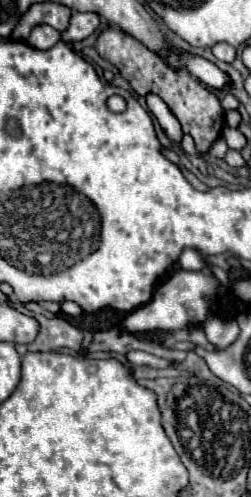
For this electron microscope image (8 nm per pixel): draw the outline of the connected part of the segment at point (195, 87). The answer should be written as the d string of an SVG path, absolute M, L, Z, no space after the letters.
M118 28L104 30L98 36L96 50L104 60L108 60L112 66L116 66L120 70L122 78L126 78L140 96L146 96L148 92L158 94L168 104L172 114L178 118L178 122L182 124L182 130L194 138L200 154L206 154L210 150L210 146L222 136L226 118L224 118L224 110L222 110L218 96L208 86L204 86L198 78L194 78L186 68L168 66L160 58L160 54L146 48L134 36L126 34L124 30L118 30Z

